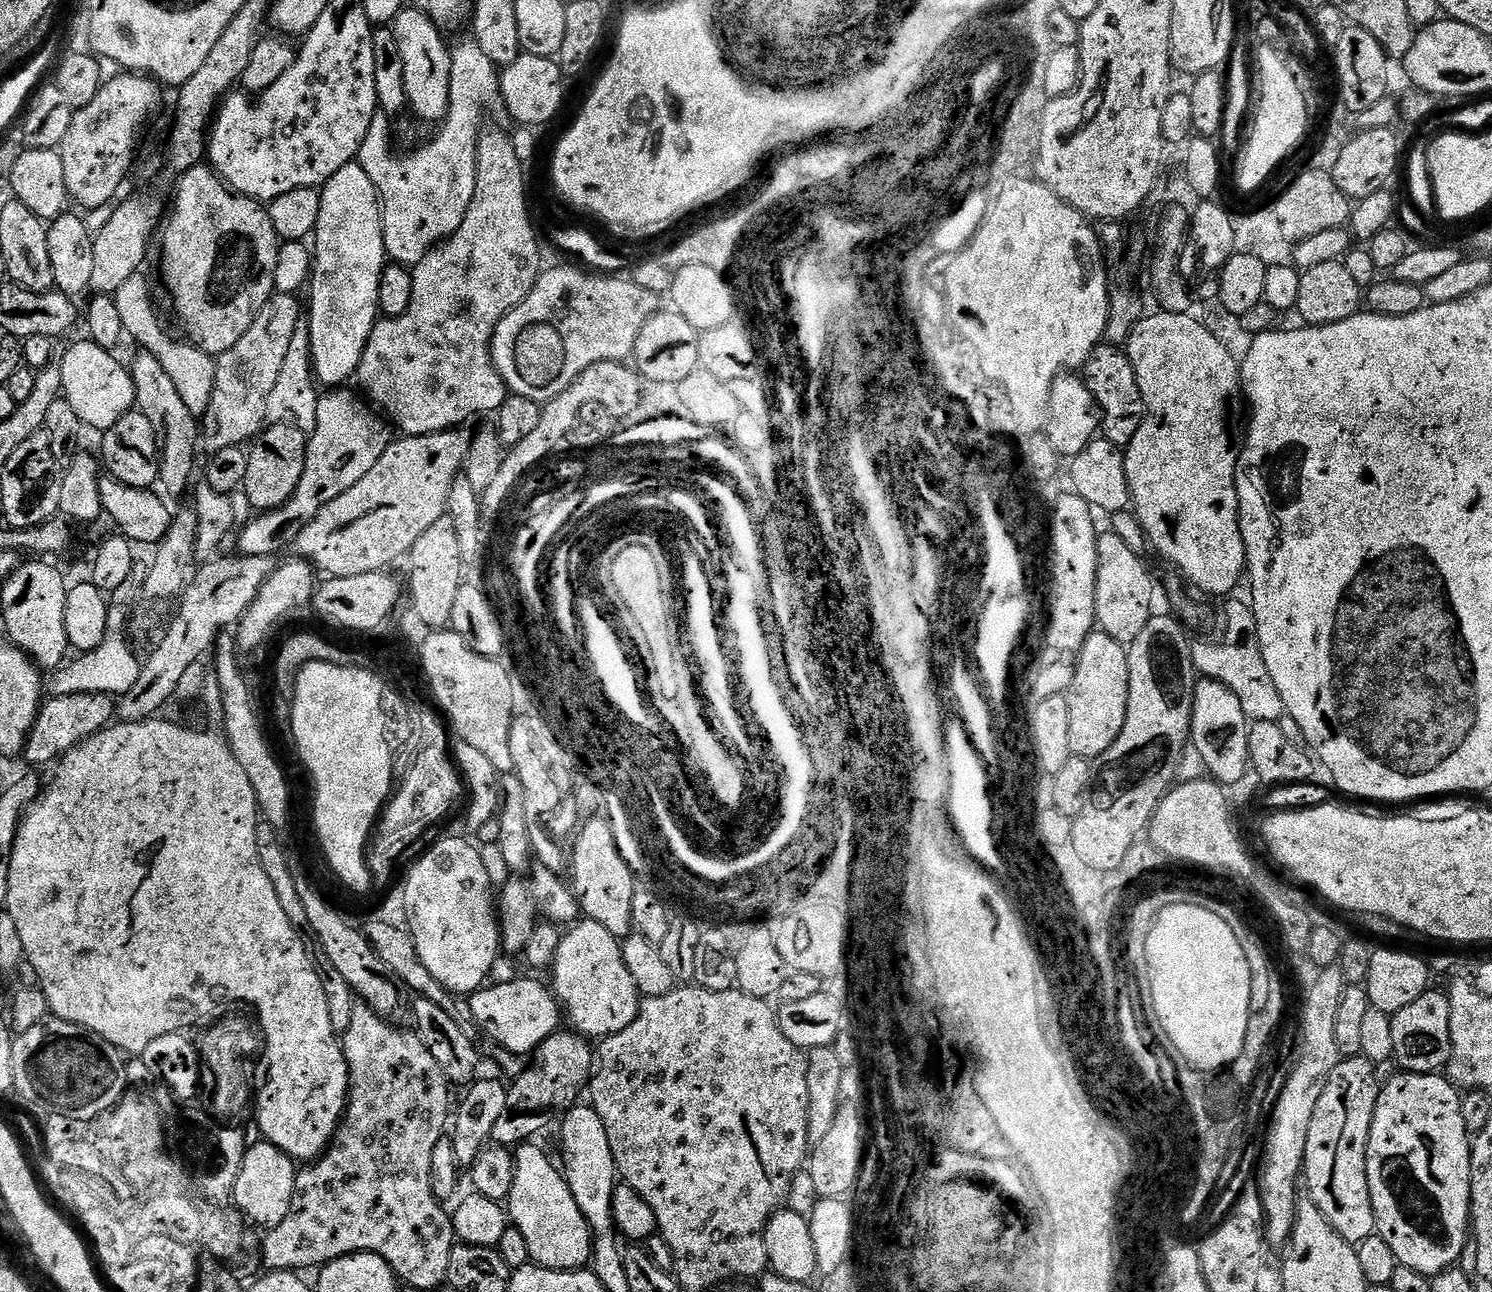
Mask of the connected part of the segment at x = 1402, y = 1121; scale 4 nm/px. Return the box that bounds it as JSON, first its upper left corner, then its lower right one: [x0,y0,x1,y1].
[1367,1072,1472,1272]

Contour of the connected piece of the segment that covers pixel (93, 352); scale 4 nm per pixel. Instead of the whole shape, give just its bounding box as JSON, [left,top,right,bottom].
[59,338,136,430]

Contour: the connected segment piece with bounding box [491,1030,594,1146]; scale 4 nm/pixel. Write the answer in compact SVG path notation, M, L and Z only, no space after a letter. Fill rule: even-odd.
M558 1030L553 1036L548 1036L546 1042L542 1042L536 1047L535 1052L531 1053L527 1061L528 1069L517 1078L508 1088L506 1098L506 1110L502 1110L502 1115L498 1118L498 1123L494 1125L491 1143L493 1145L519 1146L531 1141L535 1132L540 1132L547 1126L548 1116L551 1112L563 1113L571 1108L581 1098L580 1091L589 1087L594 1075L594 1048L585 1037L572 1030Z

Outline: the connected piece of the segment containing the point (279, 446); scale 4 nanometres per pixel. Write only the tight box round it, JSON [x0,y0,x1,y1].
[242,422,308,512]

